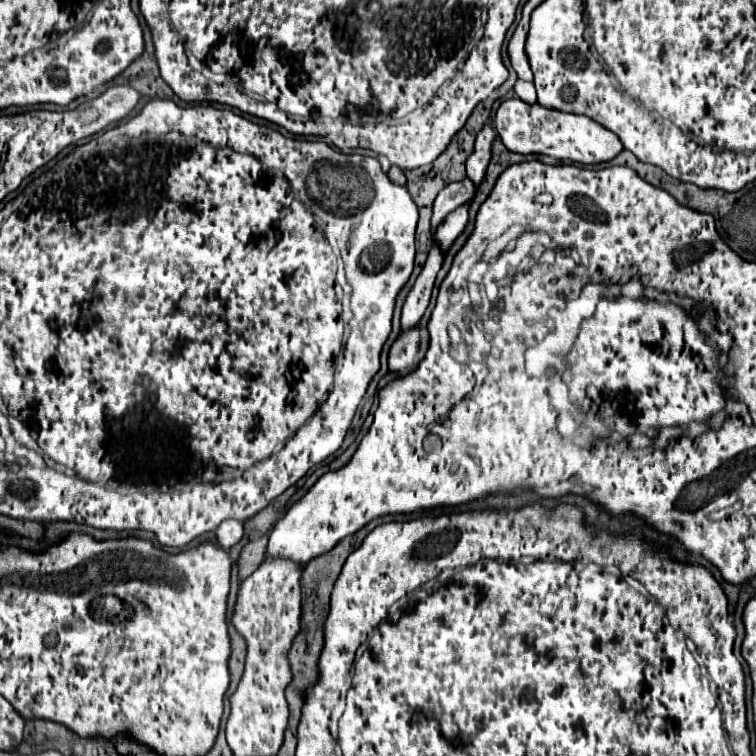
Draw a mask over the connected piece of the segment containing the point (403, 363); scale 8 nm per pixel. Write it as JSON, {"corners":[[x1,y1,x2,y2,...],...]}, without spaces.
{"corners":[[413,326,413,330,409,328,409,330,399,332,397,340,391,344,391,350,389,350,389,370,391,372,401,372,415,364,419,340,421,340,419,326]]}

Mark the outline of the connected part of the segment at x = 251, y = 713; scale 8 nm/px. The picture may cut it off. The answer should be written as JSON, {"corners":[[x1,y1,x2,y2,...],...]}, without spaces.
{"corners":[[265,558,261,566,241,584,231,622,239,630,239,634,243,634,243,638,247,640,247,660,239,688,231,696,231,716,227,722,229,746,239,746,239,742,283,742,289,718,285,688,293,678,287,656,295,636,301,630,301,574,303,566,297,566,289,558]]}

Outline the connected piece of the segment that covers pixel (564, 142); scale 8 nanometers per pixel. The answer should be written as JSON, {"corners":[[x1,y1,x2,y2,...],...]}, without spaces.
{"corners":[[519,98,503,100,495,114,495,130,509,152,517,154,543,154,555,160,571,160,581,164,601,164,613,160,623,144,615,132,603,128,587,116,577,116,541,104,525,104]]}

